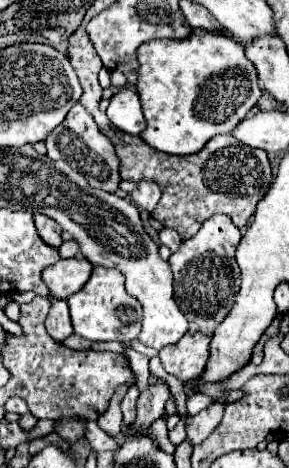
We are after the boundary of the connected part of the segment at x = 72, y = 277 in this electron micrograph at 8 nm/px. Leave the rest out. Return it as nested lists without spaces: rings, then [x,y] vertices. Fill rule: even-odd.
[[[70,257],[60,259],[52,267],[48,267],[42,273],[42,279],[56,299],[68,299],[72,293],[84,287],[84,283],[92,275],[92,269],[94,265],[90,265],[84,257]]]

